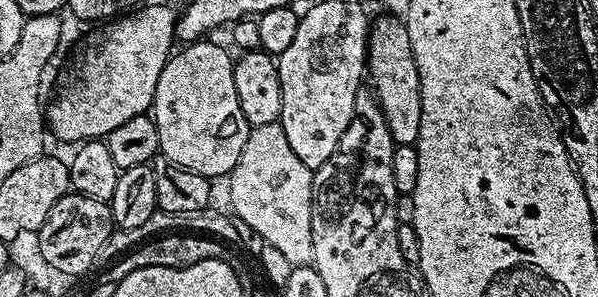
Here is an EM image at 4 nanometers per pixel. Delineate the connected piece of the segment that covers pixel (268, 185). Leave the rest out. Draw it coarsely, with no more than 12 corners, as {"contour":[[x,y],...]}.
{"contour":[[282,123],[251,128],[234,218],[292,265],[313,260],[311,176]]}

